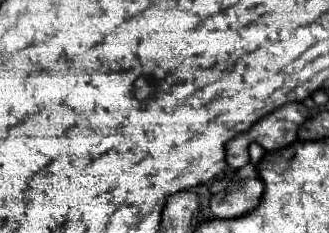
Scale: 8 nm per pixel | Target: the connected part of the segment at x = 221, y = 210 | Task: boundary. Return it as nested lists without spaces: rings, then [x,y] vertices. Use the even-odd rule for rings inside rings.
[[[243,179],[239,187],[221,191],[211,197],[211,211],[215,217],[241,217],[255,209],[263,195],[263,181]]]

